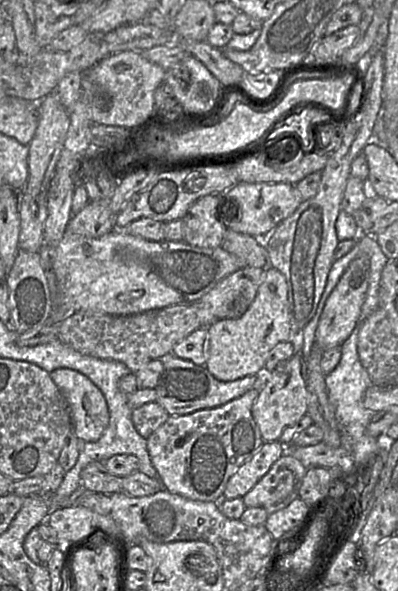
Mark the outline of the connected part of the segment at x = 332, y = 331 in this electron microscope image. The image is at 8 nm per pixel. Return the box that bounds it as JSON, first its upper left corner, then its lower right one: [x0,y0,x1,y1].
[314,256,370,351]

